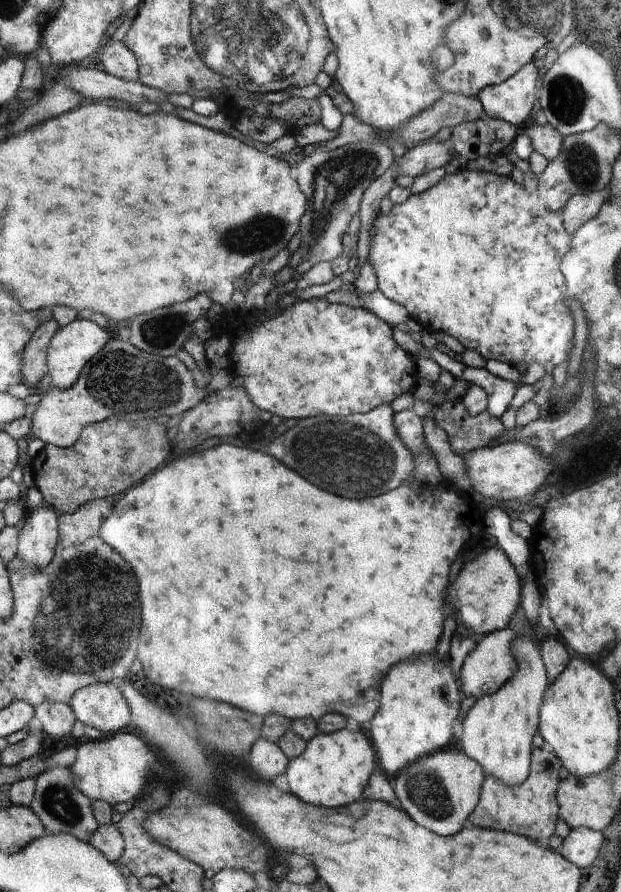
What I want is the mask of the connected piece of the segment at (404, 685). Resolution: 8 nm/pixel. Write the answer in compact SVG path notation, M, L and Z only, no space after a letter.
M420 654L414 660L396 664L382 682L382 702L376 716L367 725L371 732L373 749L375 750L377 766L379 766L389 779L394 778L400 771L412 762L448 748L454 738L453 724L457 722L461 701L464 696L456 686L456 678L448 656L440 658L434 654Z

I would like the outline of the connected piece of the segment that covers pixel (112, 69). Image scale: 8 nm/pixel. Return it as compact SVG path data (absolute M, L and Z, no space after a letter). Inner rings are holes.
M109 40L103 50L102 68L104 71L114 78L122 78L128 82L138 81L138 61L122 41Z

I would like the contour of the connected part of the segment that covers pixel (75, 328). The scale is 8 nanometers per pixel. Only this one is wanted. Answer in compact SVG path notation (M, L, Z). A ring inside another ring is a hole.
M76 319L75 321L60 327L48 348L48 368L52 382L50 387L69 389L76 384L86 362L95 354L98 354L108 343L108 334L94 321L88 319Z

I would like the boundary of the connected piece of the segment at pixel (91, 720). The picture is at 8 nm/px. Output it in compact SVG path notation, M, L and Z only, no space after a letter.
M115 682L93 684L78 689L69 704L80 722L97 728L105 736L116 734L130 722L130 704L120 690L119 684Z

